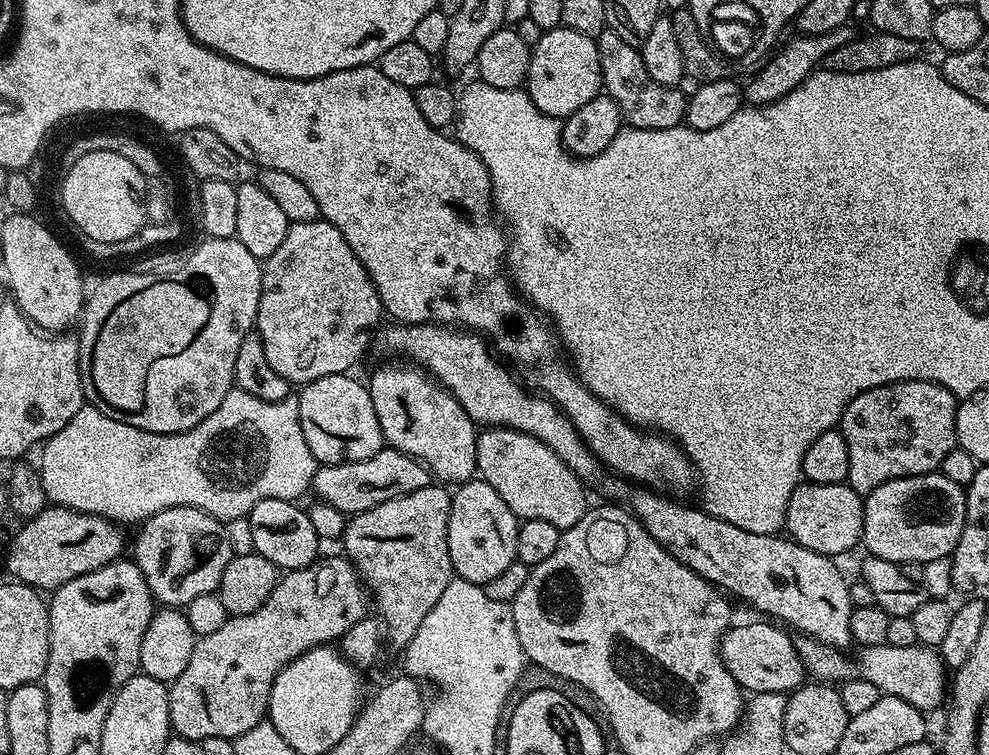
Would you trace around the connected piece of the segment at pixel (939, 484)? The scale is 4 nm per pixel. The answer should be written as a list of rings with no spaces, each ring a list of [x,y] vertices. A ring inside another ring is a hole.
[[[928,472],[924,476],[903,476],[897,480],[886,482],[878,486],[872,492],[864,496],[864,535],[862,537],[863,547],[868,547],[867,551],[878,558],[886,558],[895,564],[905,564],[906,562],[918,562],[925,565],[933,562],[934,559],[946,559],[951,557],[952,552],[958,546],[958,538],[962,538],[962,530],[966,526],[966,498],[968,497],[965,485],[958,482],[950,482],[950,478],[943,476],[941,472]]]

